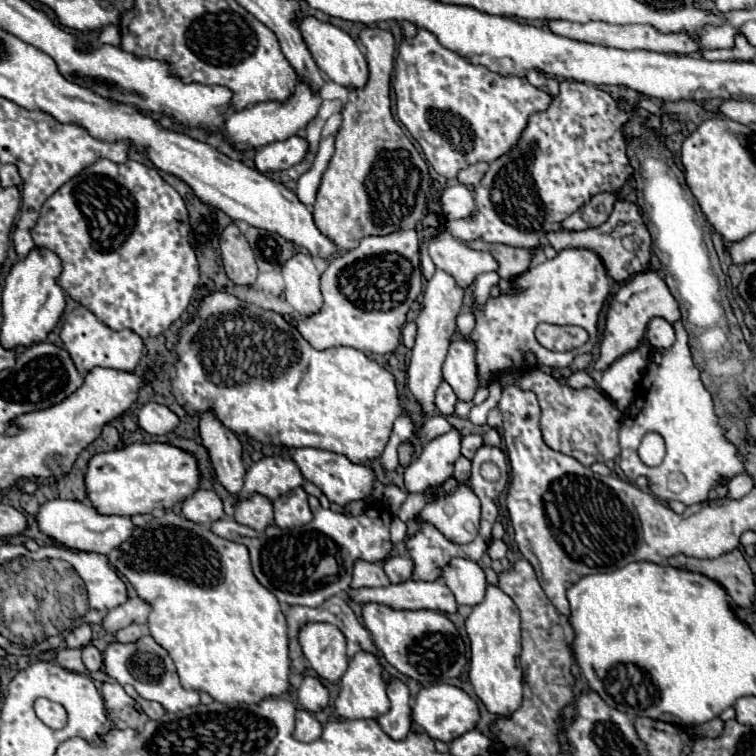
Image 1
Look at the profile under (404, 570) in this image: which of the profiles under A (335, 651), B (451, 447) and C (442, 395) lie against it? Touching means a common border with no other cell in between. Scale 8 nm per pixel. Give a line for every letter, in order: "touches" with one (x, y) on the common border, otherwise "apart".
A: apart
B: apart
C: apart

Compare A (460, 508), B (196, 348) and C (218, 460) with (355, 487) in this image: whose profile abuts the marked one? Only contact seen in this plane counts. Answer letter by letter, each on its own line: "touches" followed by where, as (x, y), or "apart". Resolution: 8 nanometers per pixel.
A: apart
B: touches (328, 451)
C: apart

